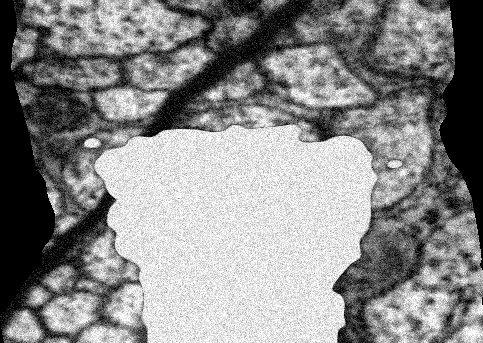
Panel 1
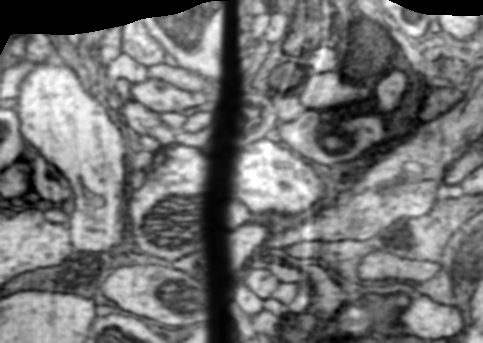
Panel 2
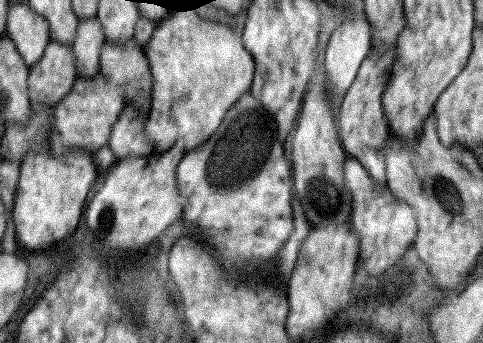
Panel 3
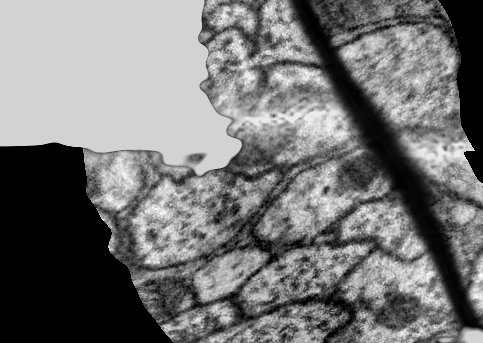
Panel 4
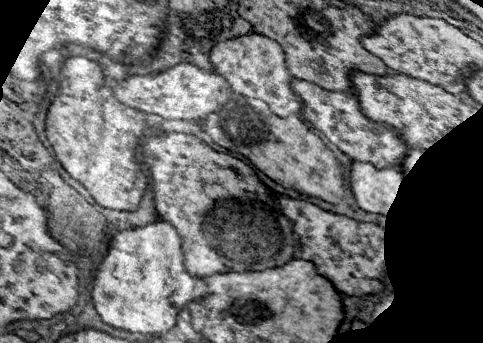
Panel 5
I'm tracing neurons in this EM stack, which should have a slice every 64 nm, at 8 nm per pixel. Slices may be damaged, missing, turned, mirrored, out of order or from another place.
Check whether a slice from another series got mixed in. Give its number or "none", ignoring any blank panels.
2

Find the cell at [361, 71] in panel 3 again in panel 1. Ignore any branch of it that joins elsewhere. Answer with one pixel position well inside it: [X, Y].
[194, 66]

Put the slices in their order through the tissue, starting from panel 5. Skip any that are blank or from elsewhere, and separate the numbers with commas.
5, 3, 4, 1

